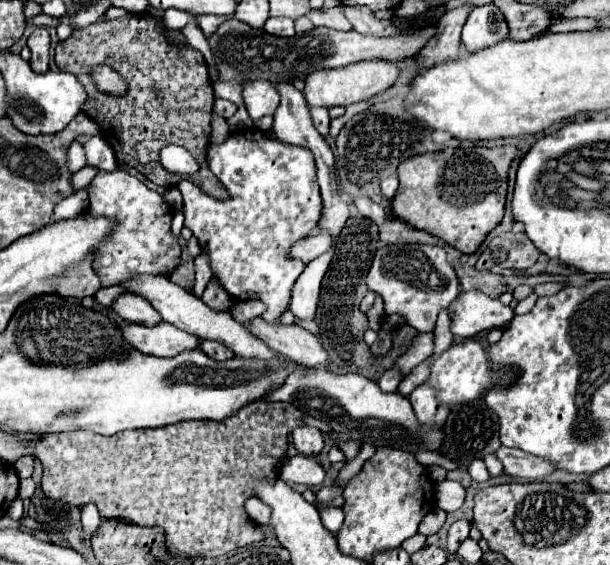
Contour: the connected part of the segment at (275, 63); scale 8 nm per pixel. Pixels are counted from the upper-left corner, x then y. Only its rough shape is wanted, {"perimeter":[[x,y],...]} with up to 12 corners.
{"perimeter":[[227,17],[209,45],[215,97],[251,127],[245,81],[415,55],[435,29],[393,37],[315,27],[291,39]]}

